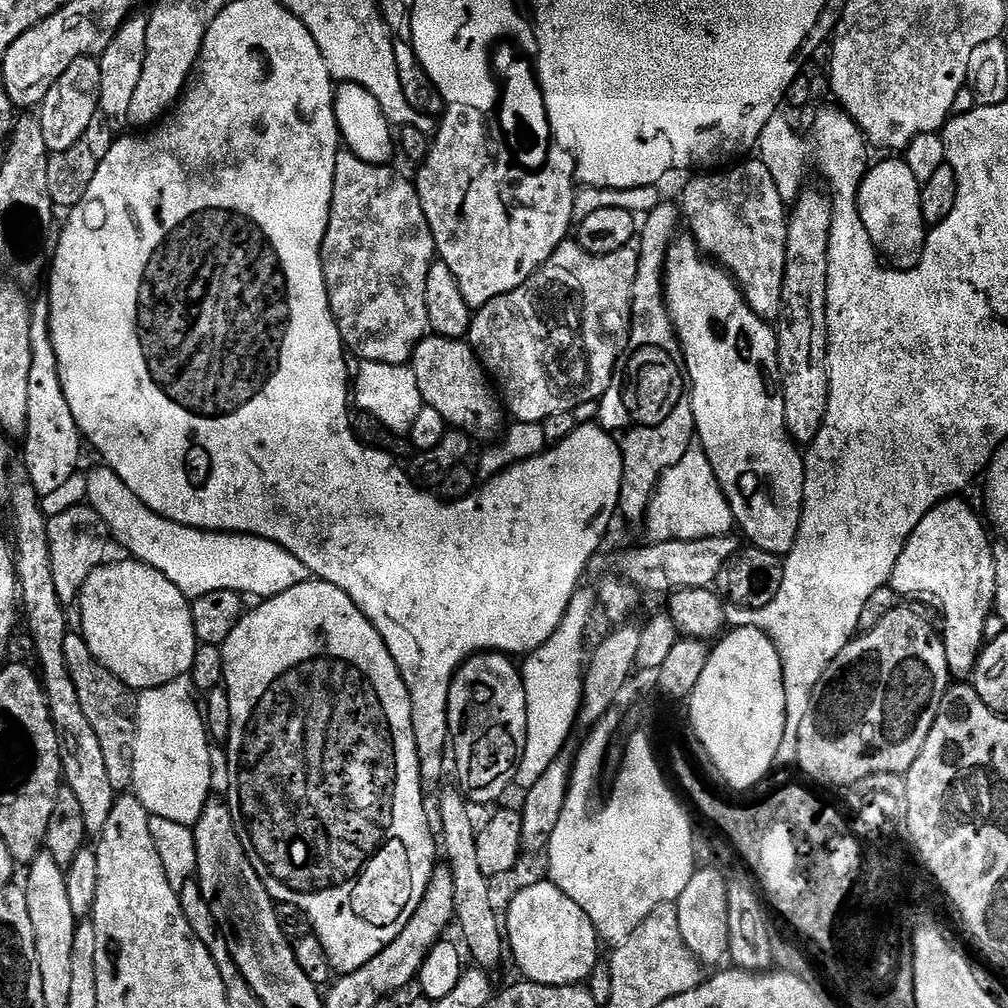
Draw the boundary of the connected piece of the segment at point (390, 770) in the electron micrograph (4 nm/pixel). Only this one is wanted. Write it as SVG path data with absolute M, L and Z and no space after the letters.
M309 578L277 596L259 601L256 609L245 611L238 626L230 630L230 638L222 646L224 660L223 687L228 690L230 702L230 730L226 741L229 760L230 788L227 806L236 823L236 833L246 850L250 866L266 886L276 904L298 906L306 914L311 931L322 942L337 973L353 972L358 966L366 966L383 948L390 946L398 934L414 918L418 902L426 894L432 872L438 867L438 840L434 828L428 825L424 813L426 785L420 779L418 750L412 729L412 713L408 707L408 691L402 682L402 674L386 650L386 642L374 630L374 626L354 606L354 602L338 586L325 580Z

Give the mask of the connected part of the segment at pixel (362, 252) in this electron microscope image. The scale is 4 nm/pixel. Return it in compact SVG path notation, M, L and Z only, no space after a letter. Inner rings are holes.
M341 150L336 156L334 166L334 190L332 191L332 205L330 206L330 218L326 226L326 234L322 242L320 251L322 258L322 274L326 282L328 291L328 305L332 311L332 316L336 320L336 325L340 331L340 336L344 340L344 347L349 353L357 356L357 361L378 362L379 364L402 364L407 365L412 359L414 351L421 340L429 335L428 315L426 314L426 278L432 269L434 261L437 259L436 243L432 237L430 226L426 222L426 214L422 210L422 202L416 193L416 185L411 179L399 176L392 169L392 166L382 164L367 164L347 150Z

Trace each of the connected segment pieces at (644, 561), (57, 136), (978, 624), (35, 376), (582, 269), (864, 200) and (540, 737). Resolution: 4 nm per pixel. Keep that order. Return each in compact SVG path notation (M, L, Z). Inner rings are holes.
M735 535L698 538L697 540L657 540L645 543L645 548L632 548L621 562L623 579L640 589L641 593L671 594L683 588L712 588L722 566L736 553Z
M83 56L66 66L62 78L58 78L58 82L52 84L43 104L38 108L42 138L46 138L49 153L70 150L70 146L83 141L86 126L90 126L90 118L99 113L101 90L102 70L99 59Z
M949 498L936 504L924 515L922 522L914 526L914 534L906 542L902 554L898 554L898 562L894 562L894 570L890 587L897 597L933 596L938 603L944 604L944 628L942 635L946 646L946 662L949 673L956 678L971 677L980 657L980 650L986 643L984 631L988 628L988 615L991 617L996 602L994 586L994 558L992 557L993 541L988 540L988 532L984 529L985 521L967 504L964 498Z
M40 308L40 311L37 309L32 315L30 346L29 407L27 430L22 440L22 461L33 488L43 497L59 489L77 473L82 437L61 388L57 355L54 354L52 335L49 334L49 312L46 308Z
M569 238L557 246L554 254L550 254L548 261L540 267L540 271L535 272L525 284L518 286L513 292L507 292L494 298L473 315L472 325L466 337L467 343L471 344L473 352L476 353L476 359L480 361L485 373L494 381L495 387L502 397L503 407L511 415L513 412L516 415L513 417L519 423L543 424L546 418L550 418L550 414L572 412L582 402L599 400L604 395L612 381L616 364L622 359L624 350L628 346L628 336L632 333L632 295L634 294L634 278L638 274L639 261L640 249L636 246L614 250L614 254L595 256L586 254L586 250L582 250L582 246L576 243L575 239Z
M907 159L880 160L877 164L875 161L864 173L864 181L860 184L860 189L856 195L858 214L862 218L862 226L866 226L866 234L870 234L872 245L876 247L877 253L889 265L899 266L904 270L919 264L926 251L926 225L922 218L921 187L922 184L916 179Z
M587 586L577 588L574 598L570 598L570 606L566 606L566 614L562 618L562 622L558 622L558 630L554 630L554 634L550 634L550 638L542 646L538 646L538 650L527 653L526 659L522 664L522 675L524 678L524 689L526 690L526 718L528 719L528 742L527 751L532 752L556 752L552 754L560 754L564 748L564 743L568 740L568 735L572 732L572 726L576 726L580 711L580 692L584 689L584 669L586 667L586 648L584 652L584 635L588 632L588 623L592 620L592 611L597 611L598 596L595 591L592 592Z

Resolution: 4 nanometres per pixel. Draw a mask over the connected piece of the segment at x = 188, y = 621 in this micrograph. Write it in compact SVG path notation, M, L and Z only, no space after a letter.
M123 558L117 564L105 562L99 568L94 570L94 574L90 574L90 578L86 578L86 582L80 591L80 599L78 601L78 609L80 608L80 628L84 640L90 646L90 654L94 654L94 658L100 665L110 674L114 674L125 686L133 690L143 690L145 688L160 687L166 683L172 683L179 676L187 676L192 671L192 663L194 662L195 652L198 647L198 641L194 634L194 620L192 618L192 605L189 597L182 594L182 590L178 590L178 586L174 586L174 582L170 582L170 578L166 578L166 574L158 574L158 570L154 570L150 566L146 566L140 560L131 558Z

